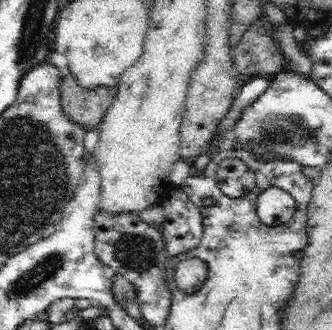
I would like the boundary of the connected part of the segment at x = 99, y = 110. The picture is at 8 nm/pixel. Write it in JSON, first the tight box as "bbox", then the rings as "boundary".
{"bbox":[59,72,118,130],"boundary":[[[69,72],[65,75],[59,73],[59,90],[60,103],[68,118],[85,130],[89,130],[98,128],[103,121],[107,109],[117,96],[118,86],[99,85],[85,89]]]}

